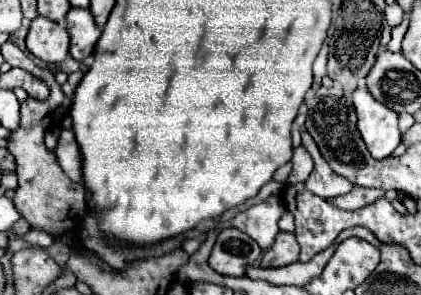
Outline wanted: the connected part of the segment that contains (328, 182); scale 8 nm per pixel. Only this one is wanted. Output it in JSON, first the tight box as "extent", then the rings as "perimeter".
{"extent":[303,132,353,200],"perimeter":[[[303,132],[303,146],[307,148],[307,152],[311,154],[311,158],[313,158],[313,162],[315,162],[315,168],[313,168],[311,176],[309,176],[309,180],[305,182],[305,186],[307,186],[313,194],[331,200],[331,198],[335,198],[335,196],[341,196],[341,194],[347,194],[347,192],[353,190],[353,184],[349,184],[343,176],[337,176],[337,174],[331,170],[331,166],[329,166],[329,164],[325,162],[325,158],[321,156],[321,152],[319,152],[317,144],[313,142],[313,138],[311,138],[309,132]]]}

